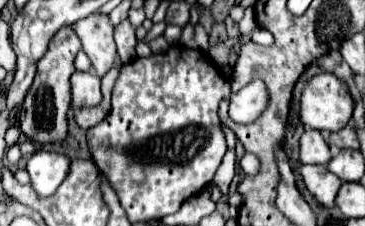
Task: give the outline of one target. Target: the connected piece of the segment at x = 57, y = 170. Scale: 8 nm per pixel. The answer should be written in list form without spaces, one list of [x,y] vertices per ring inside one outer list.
[[[39,150],[27,162],[27,172],[31,176],[31,184],[39,196],[51,196],[65,176],[69,176],[71,158],[63,152]]]

